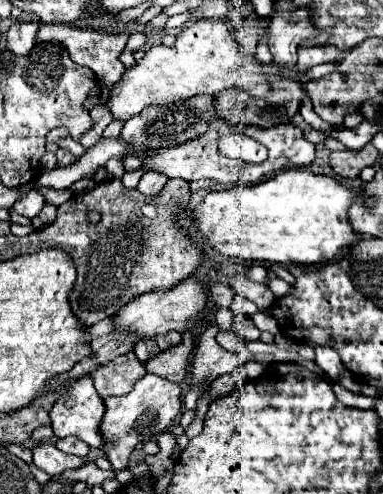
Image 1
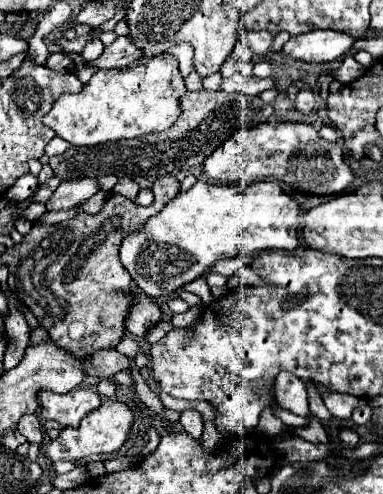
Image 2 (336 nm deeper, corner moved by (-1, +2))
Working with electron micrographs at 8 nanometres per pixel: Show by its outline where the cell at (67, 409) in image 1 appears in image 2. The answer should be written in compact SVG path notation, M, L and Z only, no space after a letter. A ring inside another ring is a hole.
M74 388L66 394L44 390L38 392L38 404L42 410L42 418L78 428L80 420L100 406L100 396L86 388Z

